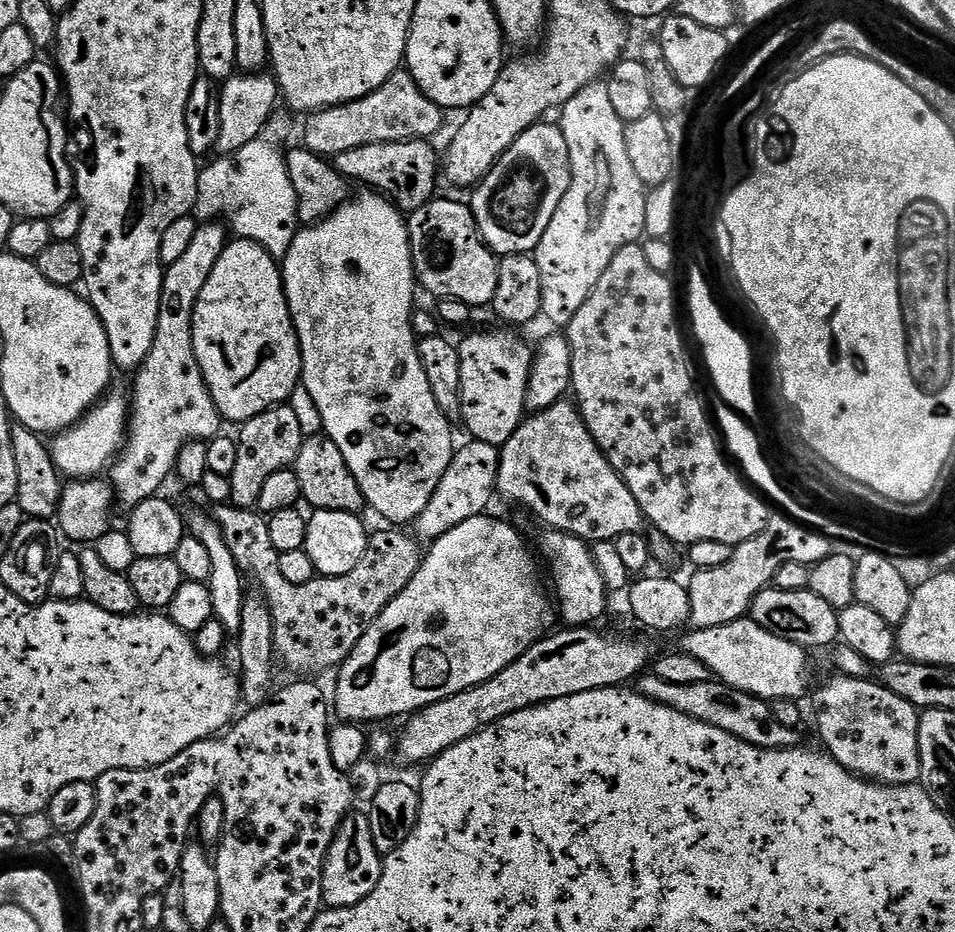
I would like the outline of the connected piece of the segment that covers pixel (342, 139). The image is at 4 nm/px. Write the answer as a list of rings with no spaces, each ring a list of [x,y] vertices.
[[[397,70],[382,82],[378,90],[366,94],[349,104],[339,104],[333,108],[321,108],[307,117],[308,125],[304,128],[303,143],[307,149],[316,152],[317,155],[325,158],[335,158],[338,154],[354,150],[358,146],[370,146],[382,142],[402,142],[403,140],[427,140],[431,141],[432,136],[440,132],[444,124],[445,109],[439,108],[434,101],[426,98],[426,94],[414,82],[414,78],[406,70]]]

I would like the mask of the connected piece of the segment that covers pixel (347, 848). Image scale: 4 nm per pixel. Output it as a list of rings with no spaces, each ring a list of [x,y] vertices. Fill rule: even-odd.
[[[359,810],[349,812],[348,817],[340,823],[334,842],[326,854],[322,874],[324,904],[329,908],[349,908],[362,902],[362,898],[374,894],[374,886],[378,886],[383,869],[382,855],[375,848],[367,815]]]

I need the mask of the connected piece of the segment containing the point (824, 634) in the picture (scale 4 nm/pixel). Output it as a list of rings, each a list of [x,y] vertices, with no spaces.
[[[774,586],[760,591],[750,613],[750,619],[758,622],[762,630],[770,630],[770,634],[778,634],[778,638],[786,638],[786,642],[794,642],[805,650],[831,649],[840,640],[839,617],[837,608],[818,598],[818,594],[807,590],[778,590]]]

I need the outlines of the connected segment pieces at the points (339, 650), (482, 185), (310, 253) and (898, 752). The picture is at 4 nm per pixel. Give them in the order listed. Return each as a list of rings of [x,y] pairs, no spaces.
[[[220,506],[214,512],[222,538],[226,538],[226,546],[230,546],[230,554],[234,554],[234,562],[238,562],[241,572],[261,588],[257,589],[270,606],[274,622],[277,657],[281,661],[284,659],[286,667],[300,672],[296,674],[331,673],[339,669],[378,614],[406,590],[420,569],[421,545],[409,533],[409,537],[404,533],[407,531],[373,531],[368,537],[368,549],[362,554],[362,562],[358,562],[350,574],[317,575],[316,579],[306,582],[306,586],[293,586],[282,578],[282,570],[278,570],[281,552],[274,550],[267,519],[259,511],[248,510],[243,513],[244,520],[228,520],[228,510]]]
[[[537,122],[498,158],[498,162],[475,185],[470,207],[480,236],[493,252],[500,256],[535,253],[558,202],[570,190],[570,150],[559,123]]]
[[[360,190],[351,198],[344,201],[335,212],[325,216],[319,223],[309,223],[301,227],[294,238],[294,246],[284,255],[282,261],[282,275],[284,278],[284,293],[288,299],[288,309],[292,315],[292,325],[296,328],[296,336],[300,339],[300,353],[302,354],[302,366],[304,374],[302,386],[310,392],[314,404],[318,406],[323,424],[323,435],[329,436],[342,450],[342,458],[346,458],[346,466],[350,466],[350,474],[358,482],[358,486],[364,495],[365,505],[373,508],[384,520],[389,520],[392,526],[408,526],[426,510],[426,502],[434,496],[434,490],[438,490],[438,482],[442,482],[442,474],[452,461],[454,443],[452,444],[452,428],[449,417],[434,402],[434,394],[430,390],[430,382],[426,378],[426,370],[422,370],[422,358],[420,357],[420,345],[415,330],[412,329],[411,316],[416,303],[418,293],[418,281],[416,271],[412,265],[412,247],[408,237],[408,225],[399,208],[380,193],[371,190]]]
[[[839,674],[833,675],[833,680],[828,680],[820,689],[811,697],[812,704],[816,707],[816,728],[820,731],[820,740],[829,756],[833,756],[837,762],[843,766],[848,772],[854,773],[855,776],[863,776],[866,780],[871,780],[874,784],[897,784],[900,788],[904,788],[908,784],[917,783],[921,779],[920,774],[920,747],[918,746],[918,730],[920,729],[921,713],[910,702],[906,702],[902,698],[898,698],[898,694],[890,694],[890,690],[886,690],[884,685],[875,679],[859,680],[858,678],[850,678]]]

